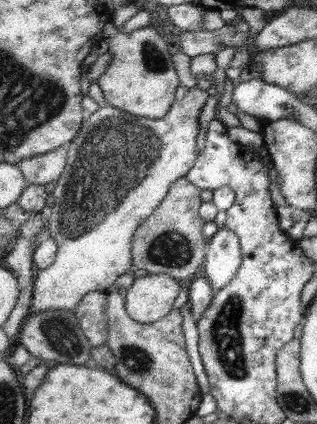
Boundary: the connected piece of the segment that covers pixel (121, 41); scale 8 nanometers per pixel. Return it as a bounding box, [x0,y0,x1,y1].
[97,21,180,120]

